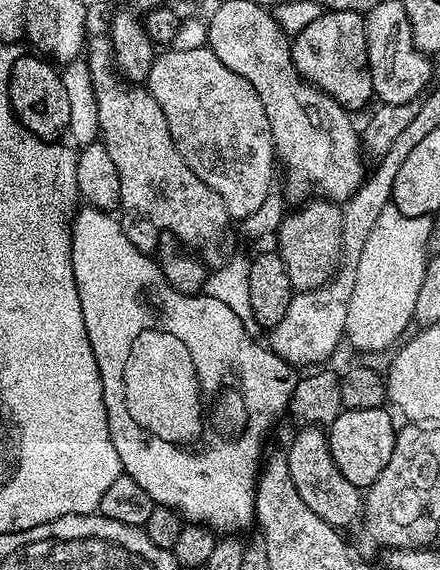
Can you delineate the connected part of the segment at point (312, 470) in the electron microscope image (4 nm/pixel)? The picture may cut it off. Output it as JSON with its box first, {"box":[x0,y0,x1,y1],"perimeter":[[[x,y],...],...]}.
{"box":[286,426,362,530],"perimeter":[[[304,426],[299,429],[300,437],[286,448],[290,478],[294,478],[294,486],[306,499],[310,510],[318,514],[326,523],[337,530],[344,530],[347,524],[357,523],[362,512],[362,492],[355,488],[338,470],[334,458],[328,452],[328,437],[319,427]]]}

